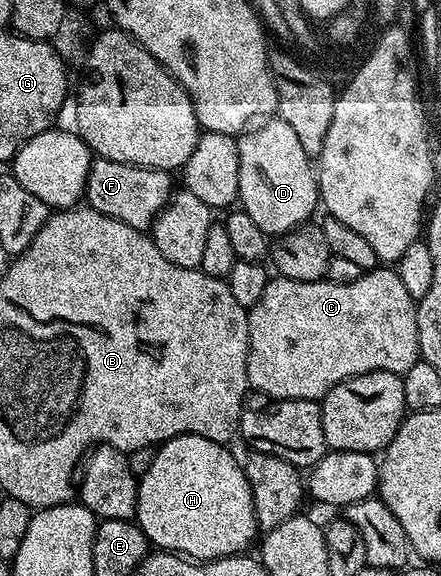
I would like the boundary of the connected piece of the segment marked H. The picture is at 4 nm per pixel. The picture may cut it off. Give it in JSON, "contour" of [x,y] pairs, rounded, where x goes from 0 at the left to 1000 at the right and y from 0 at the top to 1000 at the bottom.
{"contour":[[[433,753],[383,760],[351,780],[345,813],[313,830],[308,875],[308,905],[342,950],[433,972],[483,972],[546,964],[556,957],[549,953],[574,938],[576,925],[587,925],[565,837],[542,797],[531,797],[512,780],[501,767]]]}

